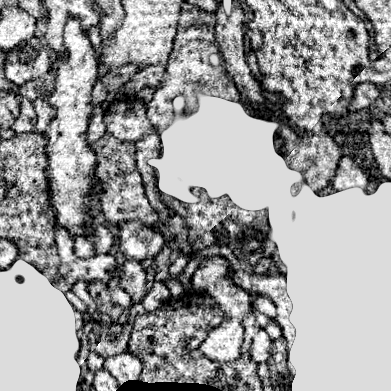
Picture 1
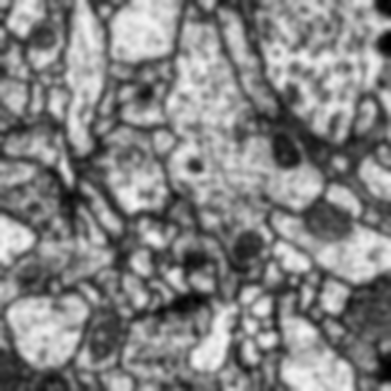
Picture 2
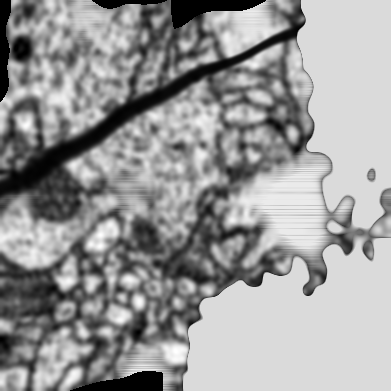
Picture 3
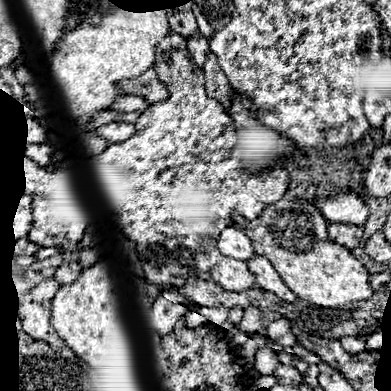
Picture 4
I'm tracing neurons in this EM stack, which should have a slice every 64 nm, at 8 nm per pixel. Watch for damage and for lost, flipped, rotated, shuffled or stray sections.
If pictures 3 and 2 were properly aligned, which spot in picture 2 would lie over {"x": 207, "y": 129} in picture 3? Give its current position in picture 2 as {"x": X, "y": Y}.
{"x": 181, "y": 128}

